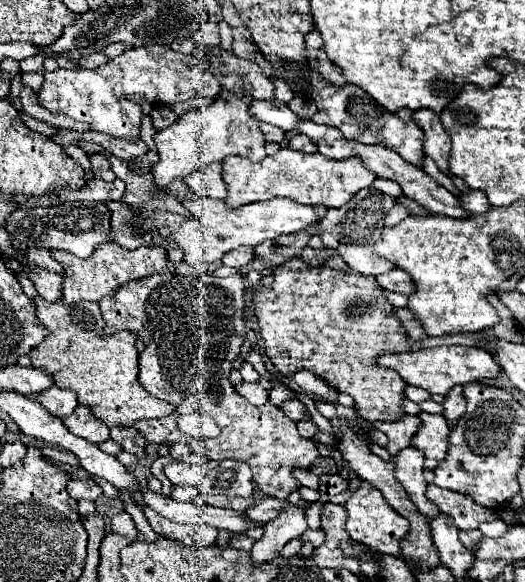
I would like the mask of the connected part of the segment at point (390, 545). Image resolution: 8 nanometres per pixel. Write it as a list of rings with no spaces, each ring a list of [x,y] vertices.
[[[361,482],[361,486],[347,500],[345,508],[349,514],[345,528],[347,528],[353,542],[365,544],[365,546],[369,546],[377,552],[383,552],[383,554],[391,554],[391,556],[401,554],[399,542],[407,534],[409,522],[401,514],[397,514],[391,506],[387,506],[387,500],[383,498],[383,494],[377,488],[373,488],[369,482]]]

